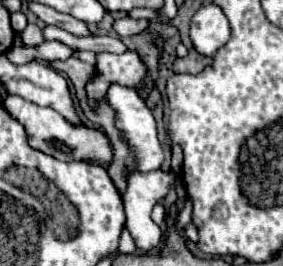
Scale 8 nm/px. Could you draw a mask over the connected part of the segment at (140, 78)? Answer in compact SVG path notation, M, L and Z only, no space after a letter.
M125 50L123 54L109 54L109 52L97 54L95 72L85 84L89 106L97 108L99 102L107 102L107 90L113 84L129 86L133 90L143 88L147 72L149 68L139 58L137 50Z

